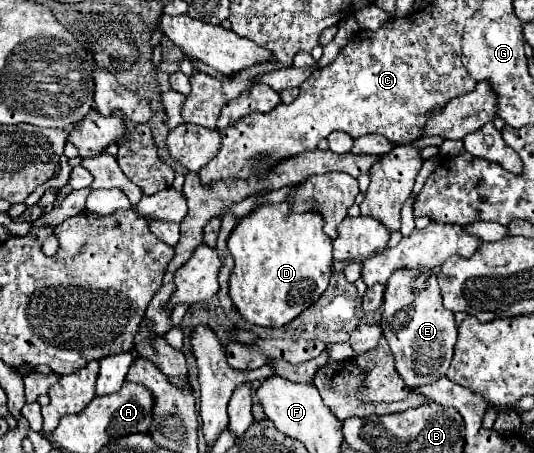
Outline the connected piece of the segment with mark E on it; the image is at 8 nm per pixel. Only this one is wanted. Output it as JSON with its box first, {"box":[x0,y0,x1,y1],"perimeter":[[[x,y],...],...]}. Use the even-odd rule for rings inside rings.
{"box":[380,267,456,379],"perimeter":[[[404,267],[392,273],[384,291],[380,327],[396,359],[396,369],[404,379],[440,379],[446,375],[456,345],[456,319],[442,305],[432,269]]]}

